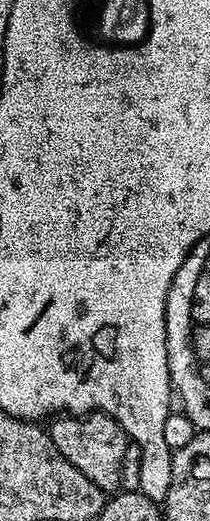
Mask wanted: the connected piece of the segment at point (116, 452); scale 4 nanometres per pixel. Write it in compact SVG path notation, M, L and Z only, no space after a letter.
M89 411L82 415L61 414L51 420L52 427L47 432L52 443L78 469L78 473L86 473L94 485L98 485L106 493L112 493L120 487L122 477L122 457L126 457L126 449L130 442L128 435L114 421L114 417L103 415L100 411Z

